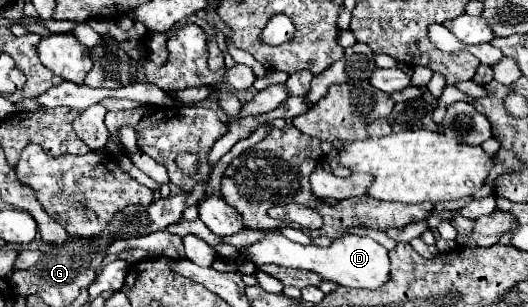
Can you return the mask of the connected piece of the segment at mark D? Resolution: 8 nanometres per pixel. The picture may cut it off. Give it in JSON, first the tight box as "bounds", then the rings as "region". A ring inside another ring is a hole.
{"bounds":[248,231,390,289],"region":[[[264,231],[262,239],[250,245],[248,259],[256,265],[274,263],[290,269],[304,269],[318,273],[326,281],[334,281],[344,287],[364,287],[364,289],[378,289],[388,281],[390,275],[390,259],[388,251],[370,237],[358,235],[342,235],[332,241],[330,247],[316,247],[316,245],[298,245],[288,241],[284,235],[274,231]]]}

